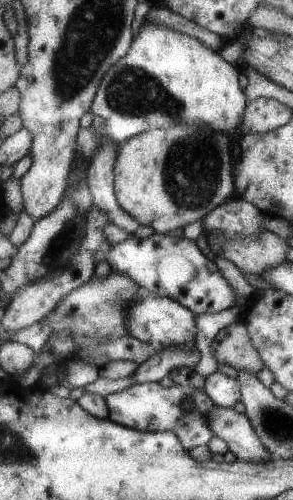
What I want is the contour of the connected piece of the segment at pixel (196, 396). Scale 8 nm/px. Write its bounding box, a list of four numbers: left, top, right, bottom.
[106,382,217,451]

